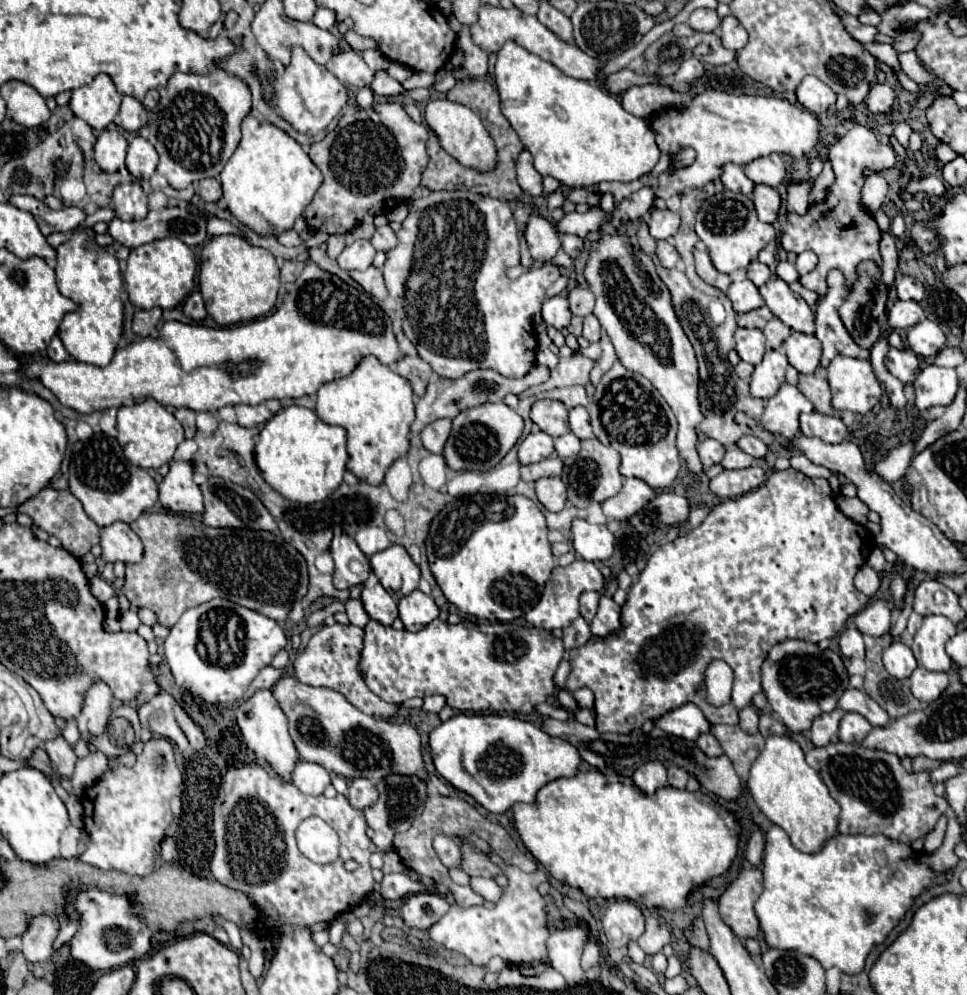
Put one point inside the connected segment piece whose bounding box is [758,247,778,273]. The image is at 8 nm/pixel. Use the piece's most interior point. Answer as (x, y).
(767, 256)

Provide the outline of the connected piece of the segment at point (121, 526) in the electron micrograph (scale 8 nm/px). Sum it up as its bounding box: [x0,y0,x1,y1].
[101,522,143,564]

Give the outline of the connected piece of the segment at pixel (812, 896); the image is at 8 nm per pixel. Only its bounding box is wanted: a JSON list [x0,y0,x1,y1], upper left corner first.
[755,826,949,974]

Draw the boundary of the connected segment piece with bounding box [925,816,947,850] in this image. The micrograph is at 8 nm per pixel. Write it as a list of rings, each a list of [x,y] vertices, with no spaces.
[[[943,816],[943,818],[935,824],[935,828],[925,836],[925,848],[927,848],[927,850],[937,850],[937,848],[941,846],[941,842],[943,842],[945,830],[947,830],[947,818]]]

